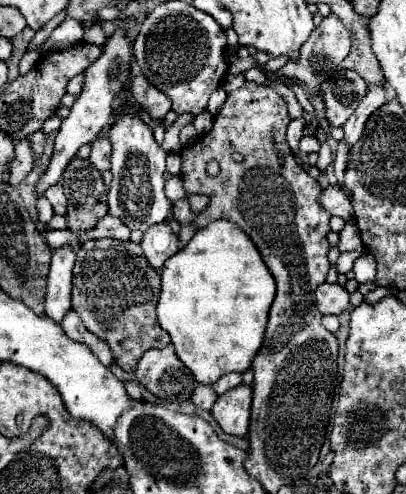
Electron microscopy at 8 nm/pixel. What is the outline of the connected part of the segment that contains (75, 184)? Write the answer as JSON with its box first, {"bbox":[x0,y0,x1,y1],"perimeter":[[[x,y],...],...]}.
{"bbox":[62,157,108,231],"perimeter":[[[74,157],[62,177],[62,187],[68,197],[68,227],[72,231],[90,229],[108,213],[102,173],[94,169],[92,161]]]}

